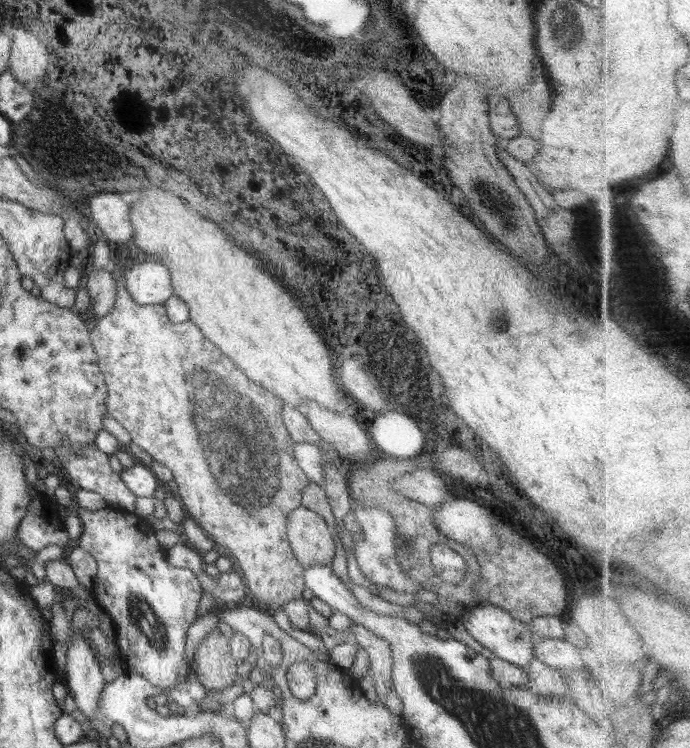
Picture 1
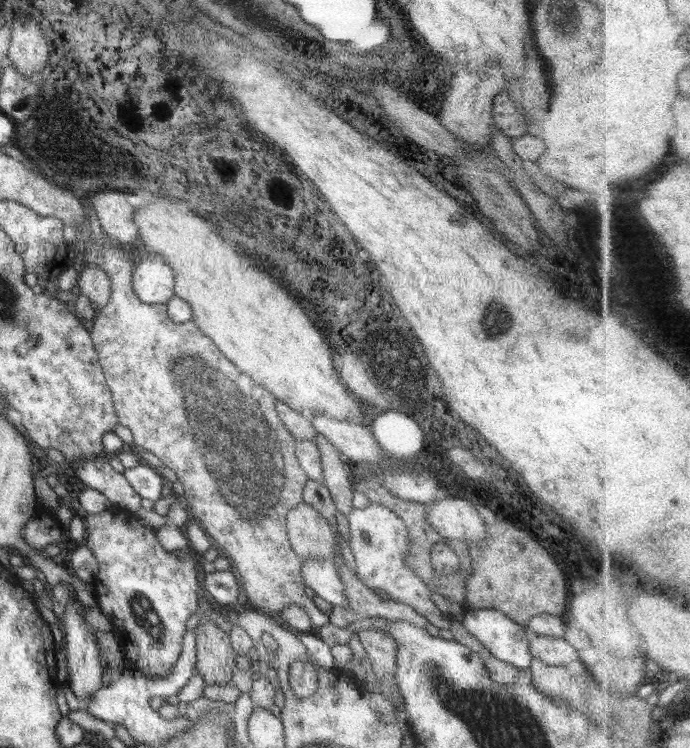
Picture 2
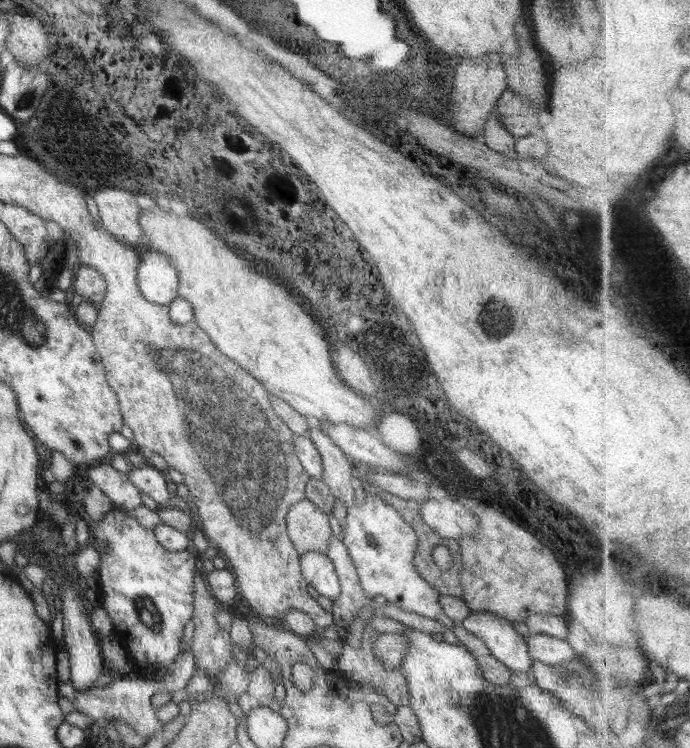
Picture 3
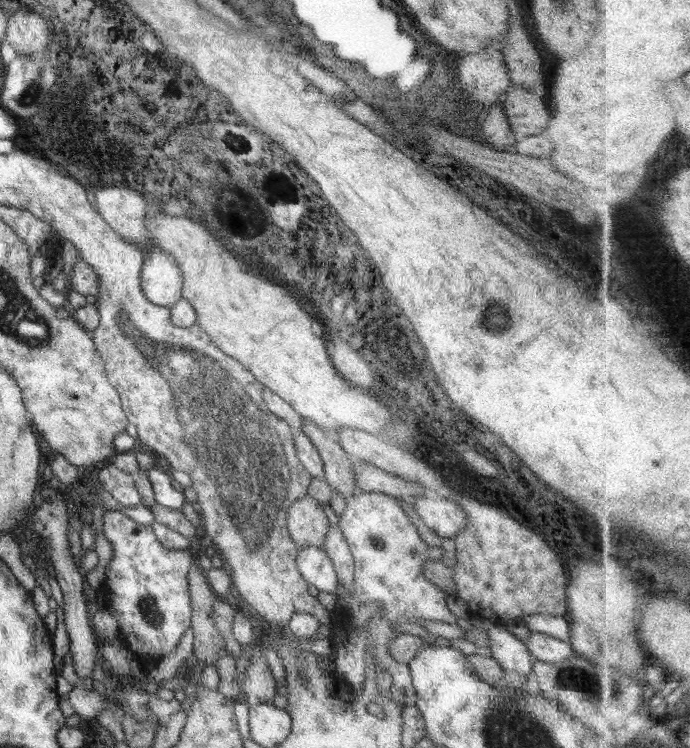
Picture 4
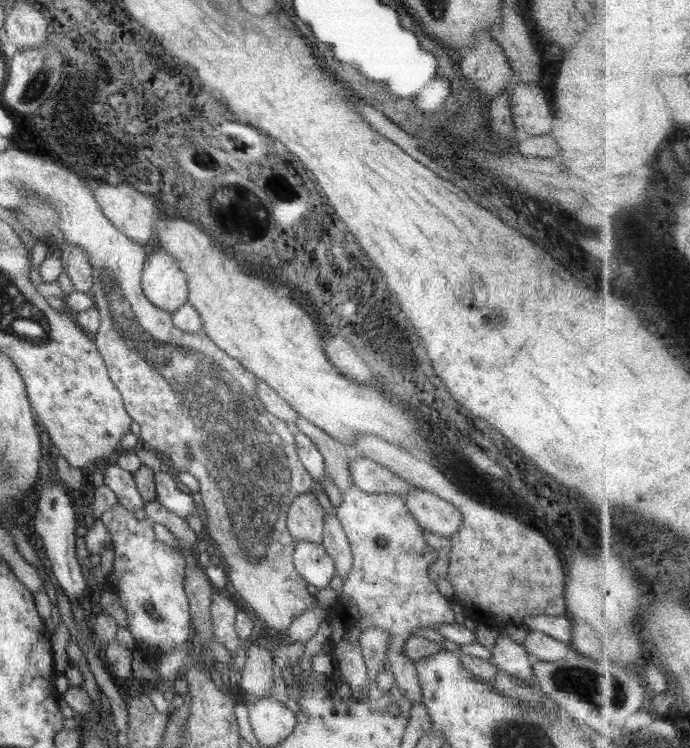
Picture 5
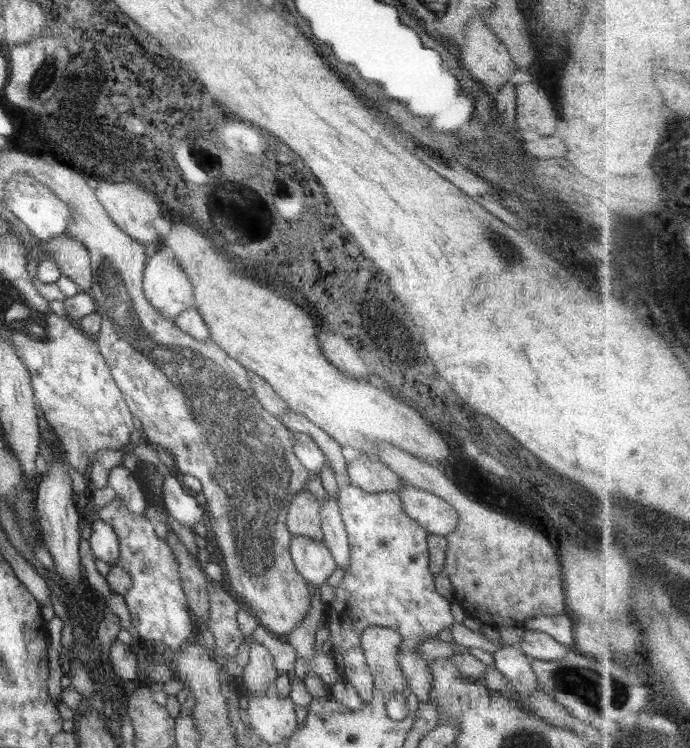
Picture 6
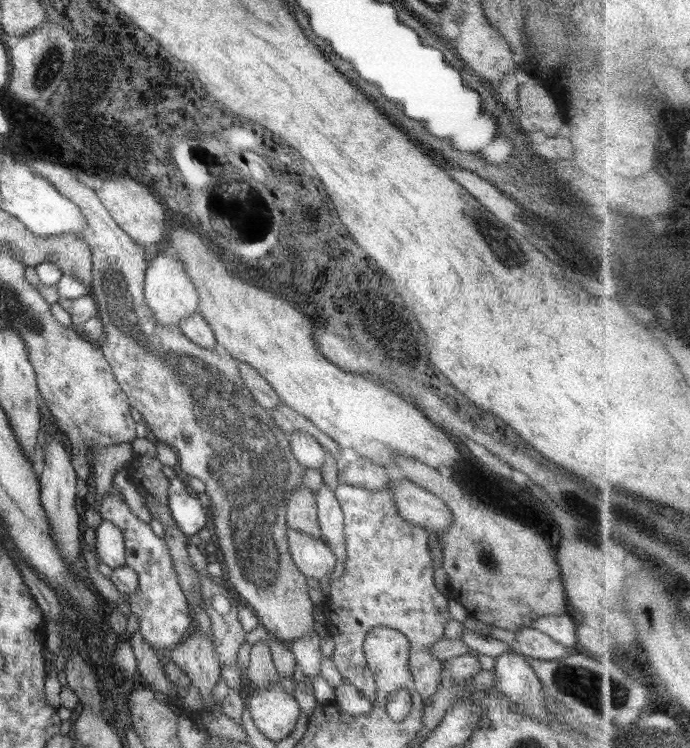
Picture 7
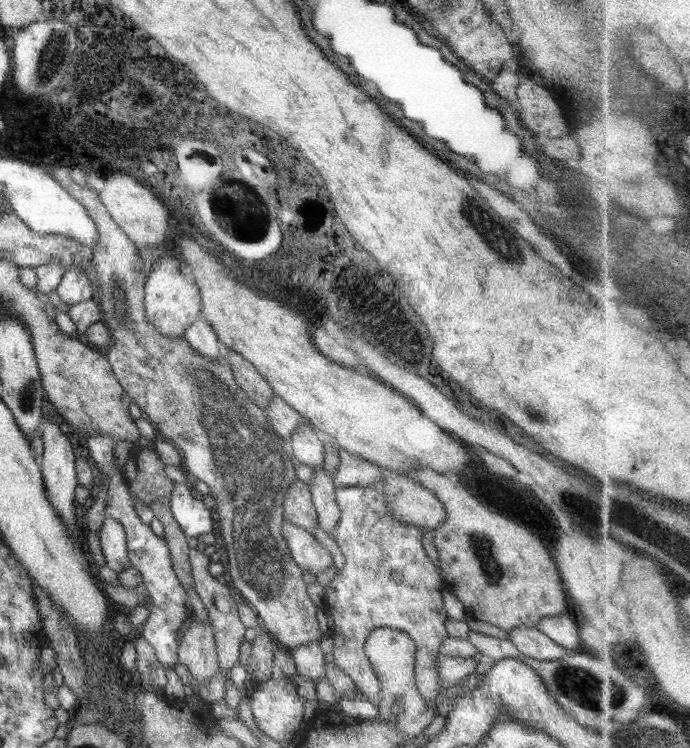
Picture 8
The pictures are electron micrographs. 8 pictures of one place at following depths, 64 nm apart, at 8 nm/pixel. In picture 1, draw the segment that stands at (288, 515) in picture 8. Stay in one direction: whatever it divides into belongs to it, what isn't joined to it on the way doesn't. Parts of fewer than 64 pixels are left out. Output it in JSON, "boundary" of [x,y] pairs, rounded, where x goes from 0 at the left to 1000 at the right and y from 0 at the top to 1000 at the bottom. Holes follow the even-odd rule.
{"boundary":[[[438,675],[420,684],[417,725],[438,759],[481,754],[487,737],[483,707],[467,690]]]}

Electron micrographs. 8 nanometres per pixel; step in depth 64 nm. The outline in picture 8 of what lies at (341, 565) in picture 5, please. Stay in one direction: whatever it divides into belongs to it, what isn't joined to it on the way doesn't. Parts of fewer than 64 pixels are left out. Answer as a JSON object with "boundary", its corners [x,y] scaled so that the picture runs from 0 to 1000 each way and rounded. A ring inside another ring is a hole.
{"boundary":[[[468,622],[455,624],[455,636],[448,647],[451,668],[459,682],[459,701],[471,714],[487,707],[496,684],[486,667],[483,639],[470,628]]]}

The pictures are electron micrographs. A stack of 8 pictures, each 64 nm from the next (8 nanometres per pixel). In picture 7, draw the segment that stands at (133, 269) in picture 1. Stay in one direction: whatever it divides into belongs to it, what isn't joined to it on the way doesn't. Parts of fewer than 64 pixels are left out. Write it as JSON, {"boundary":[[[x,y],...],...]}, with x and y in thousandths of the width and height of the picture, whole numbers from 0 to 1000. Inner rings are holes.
{"boundary":[[[229,338],[216,349],[216,356],[212,360],[209,372],[212,406],[220,414],[222,425],[235,437],[259,436],[258,432],[272,426],[287,414],[287,389],[265,358],[265,350],[258,345]]]}

